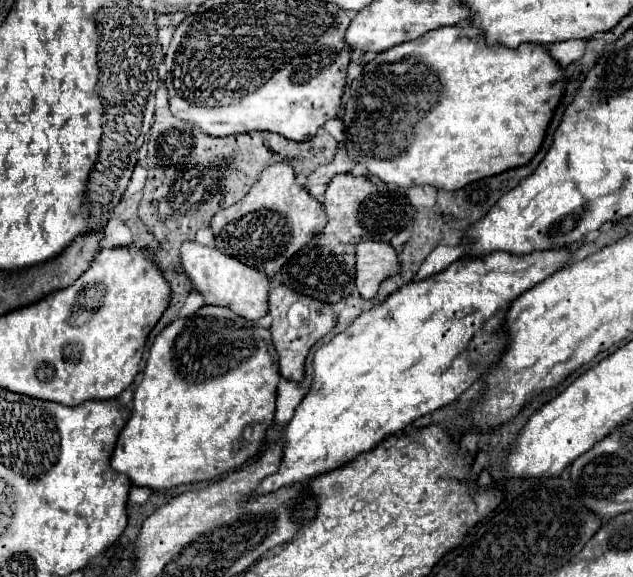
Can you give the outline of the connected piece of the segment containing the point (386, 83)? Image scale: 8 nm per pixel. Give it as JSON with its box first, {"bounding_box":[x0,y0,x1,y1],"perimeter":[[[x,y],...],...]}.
{"bounding_box":[342,26,566,190],"perimeter":[[[470,26],[438,28],[432,32],[426,32],[424,36],[416,38],[416,40],[392,46],[390,50],[380,52],[374,60],[364,64],[364,74],[360,76],[360,94],[348,94],[344,100],[344,106],[342,106],[342,108],[346,108],[346,112],[342,116],[344,134],[346,134],[344,142],[348,146],[350,158],[354,158],[354,162],[364,162],[370,176],[376,176],[390,186],[396,186],[396,188],[434,186],[440,190],[458,190],[470,182],[500,174],[508,168],[522,166],[532,160],[532,156],[538,152],[538,148],[544,140],[544,132],[552,118],[552,112],[554,112],[558,100],[562,98],[564,78],[566,78],[564,72],[558,68],[556,60],[552,60],[546,46],[542,46],[542,44],[522,44],[514,50],[506,48],[506,46],[488,48],[488,46],[482,46],[482,38],[478,38],[478,34],[474,34],[474,30],[470,30]]]}

